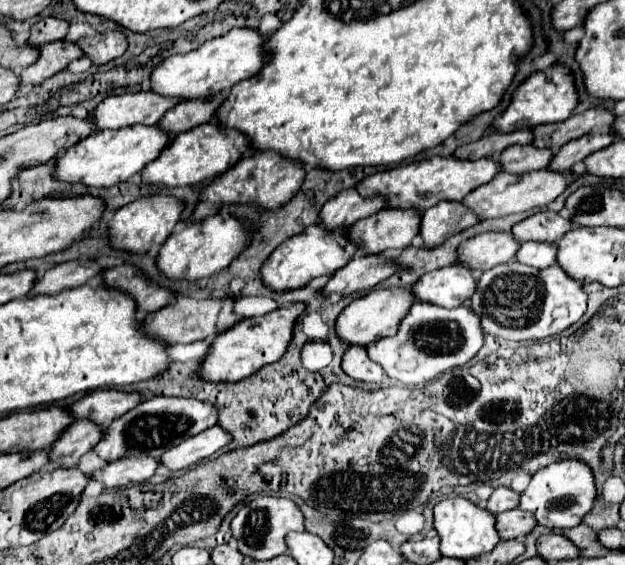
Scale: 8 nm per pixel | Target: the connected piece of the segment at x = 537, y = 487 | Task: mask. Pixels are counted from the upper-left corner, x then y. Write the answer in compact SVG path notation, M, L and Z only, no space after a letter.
M567 458L553 462L551 466L533 474L531 484L521 494L519 508L533 512L541 526L553 530L567 530L583 522L583 518L591 512L595 498L597 498L597 486L595 486L593 470L583 460Z

